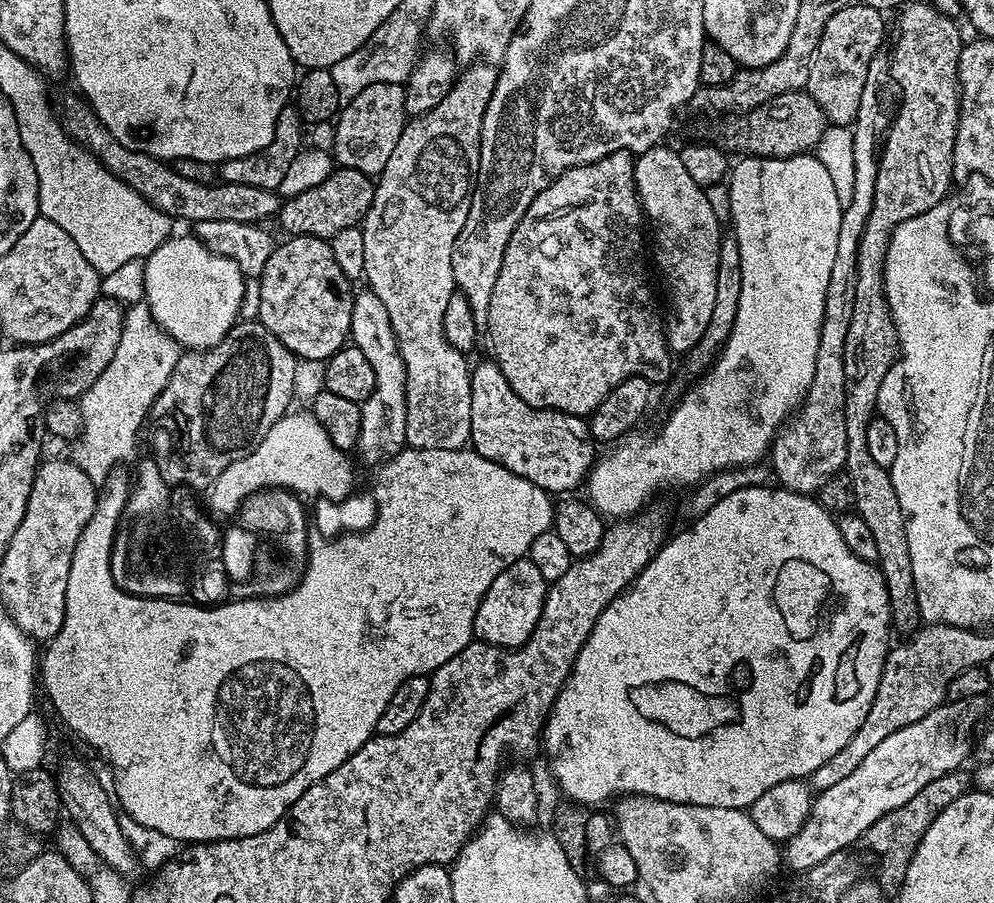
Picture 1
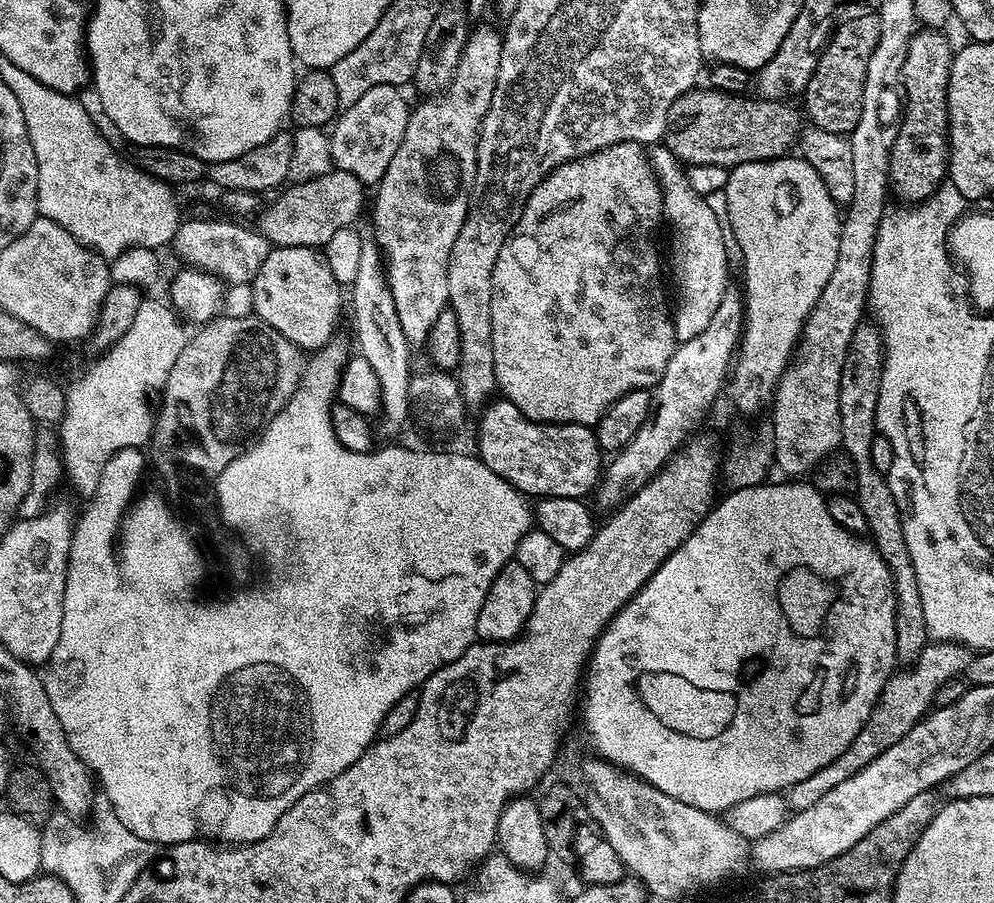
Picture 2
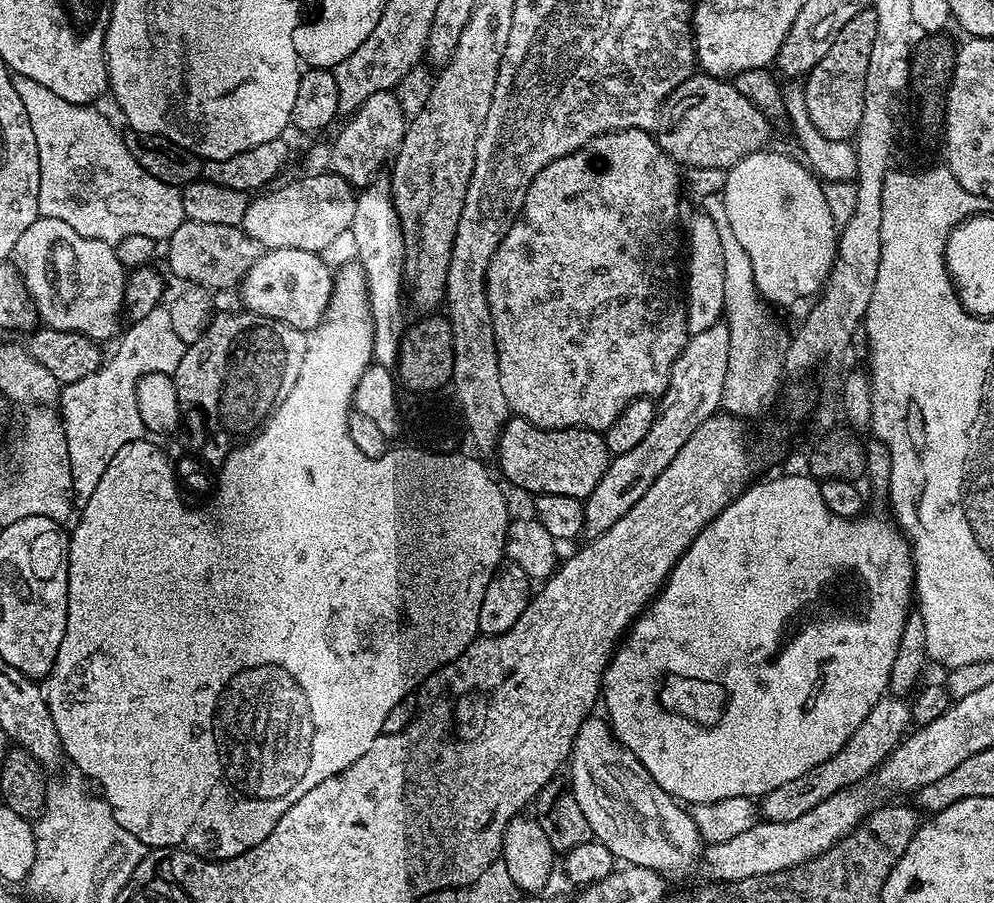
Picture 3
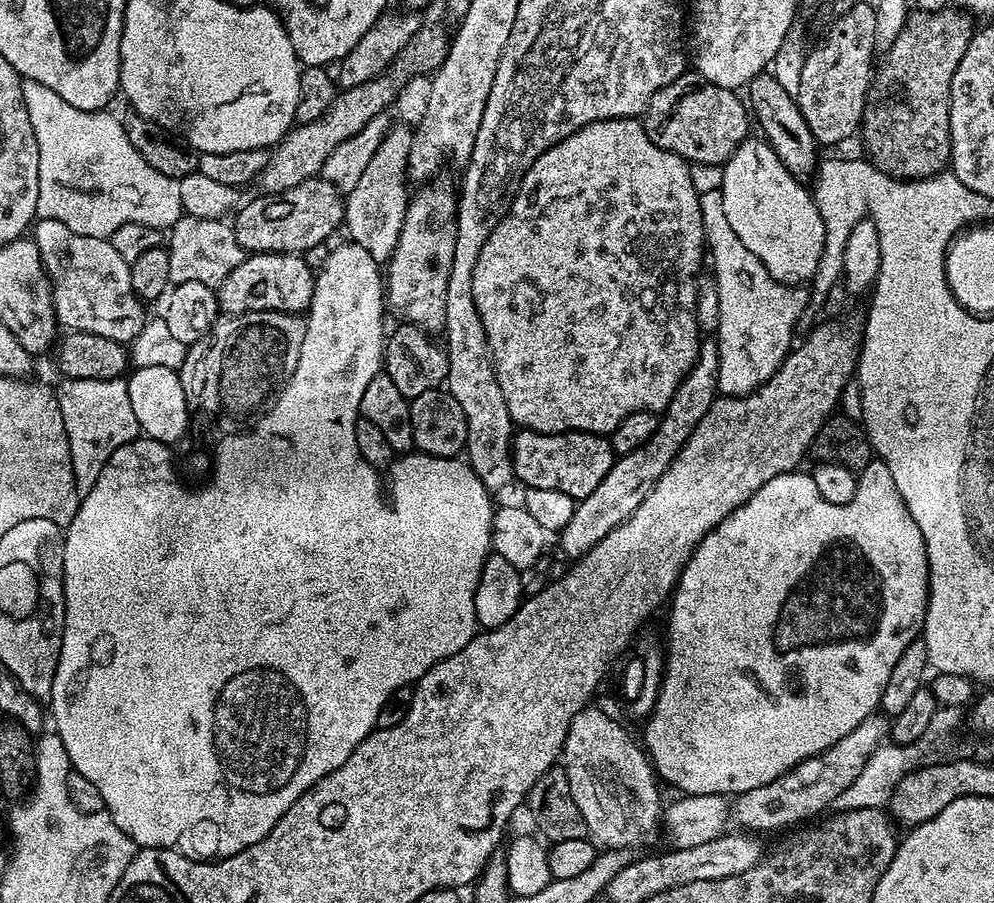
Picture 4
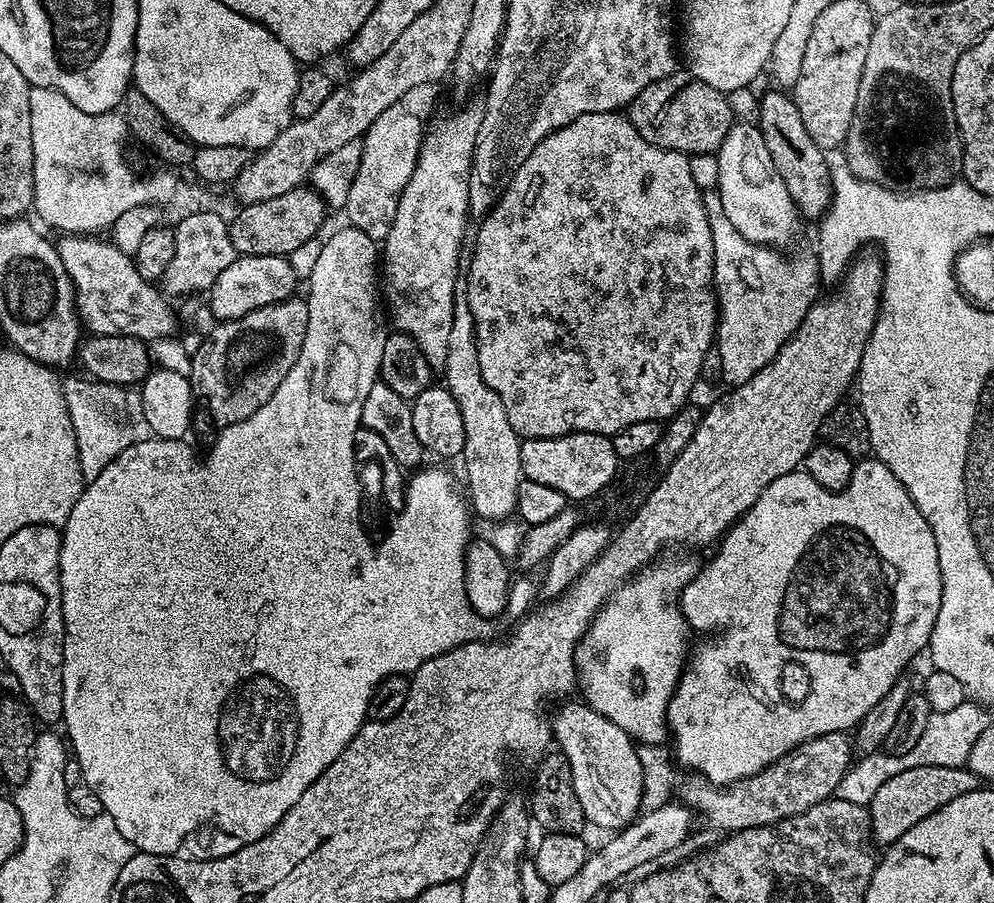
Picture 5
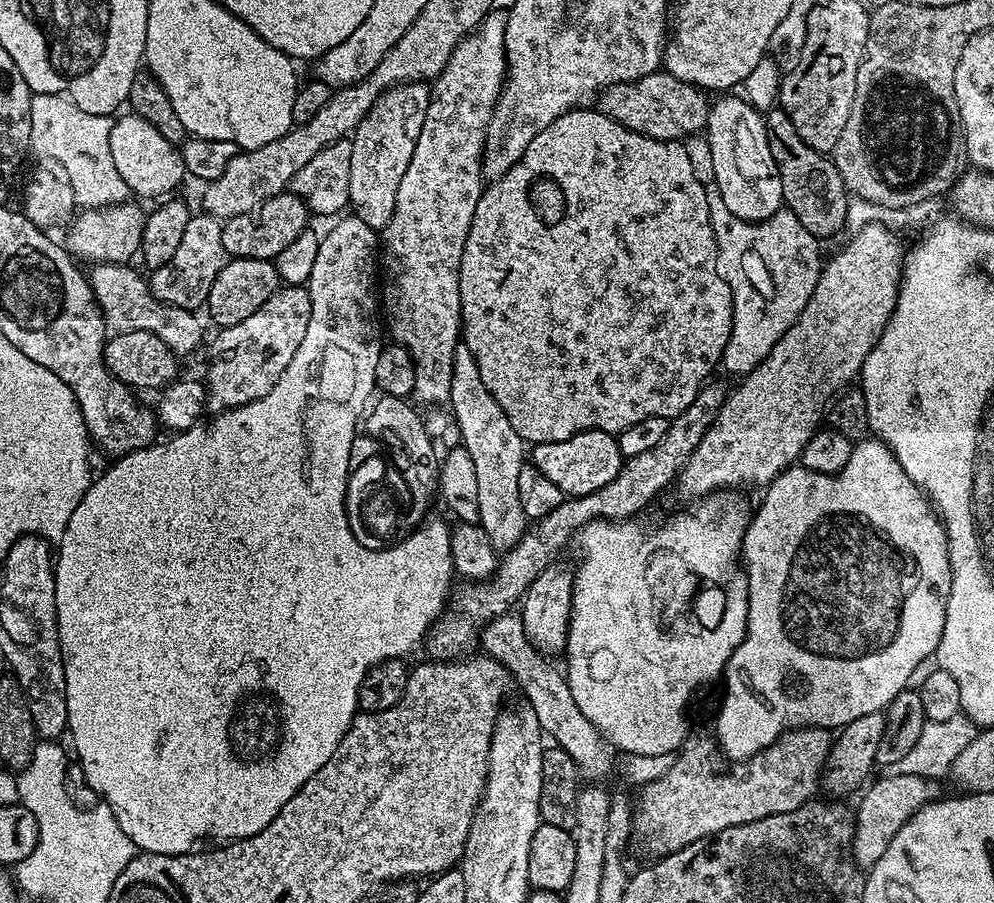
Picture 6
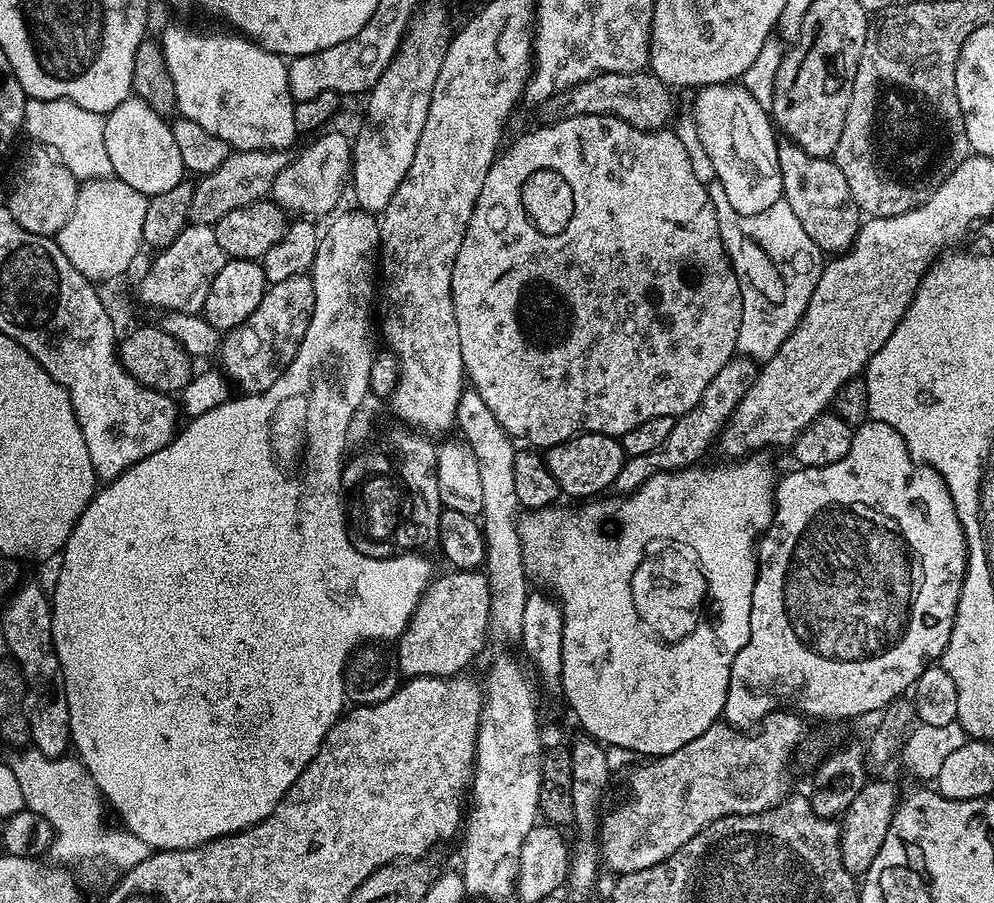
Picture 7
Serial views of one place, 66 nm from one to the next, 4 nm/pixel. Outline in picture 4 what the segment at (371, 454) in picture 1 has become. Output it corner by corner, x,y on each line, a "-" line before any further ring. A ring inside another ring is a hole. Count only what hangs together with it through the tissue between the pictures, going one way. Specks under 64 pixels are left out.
400,124
389,127
386,138
378,150
374,150
374,158
370,158
362,179
354,185
354,190
346,193
344,205
343,227
348,228
351,243
370,250
370,258
377,262
387,262
398,246
398,234
402,234
402,222
406,218
406,210
410,199
408,184
408,159
412,145
413,129

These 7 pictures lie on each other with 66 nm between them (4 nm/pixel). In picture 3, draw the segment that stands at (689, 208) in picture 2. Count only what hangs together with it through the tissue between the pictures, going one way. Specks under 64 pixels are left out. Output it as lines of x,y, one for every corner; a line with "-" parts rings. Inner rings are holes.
696,210
686,220
686,322
691,335
696,335
714,326
724,316
724,295
726,294
726,262
722,258
722,238
718,238
718,226
714,226
714,218
707,216
702,210

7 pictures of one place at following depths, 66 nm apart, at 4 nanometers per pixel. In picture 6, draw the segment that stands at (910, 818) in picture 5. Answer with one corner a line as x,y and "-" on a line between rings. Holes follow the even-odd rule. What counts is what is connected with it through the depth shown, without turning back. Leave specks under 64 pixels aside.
884,774
881,780
875,780
873,779
863,789
862,795
859,797
859,799
861,798
860,805
855,805
854,808
856,825
852,839
852,857
861,870
873,868
878,862
878,858
882,858
882,854
886,854
886,846
890,846
890,842
894,842
894,834
898,834
898,830
918,810
922,810
922,806
926,806
941,795
938,786
940,784
935,779
914,774

